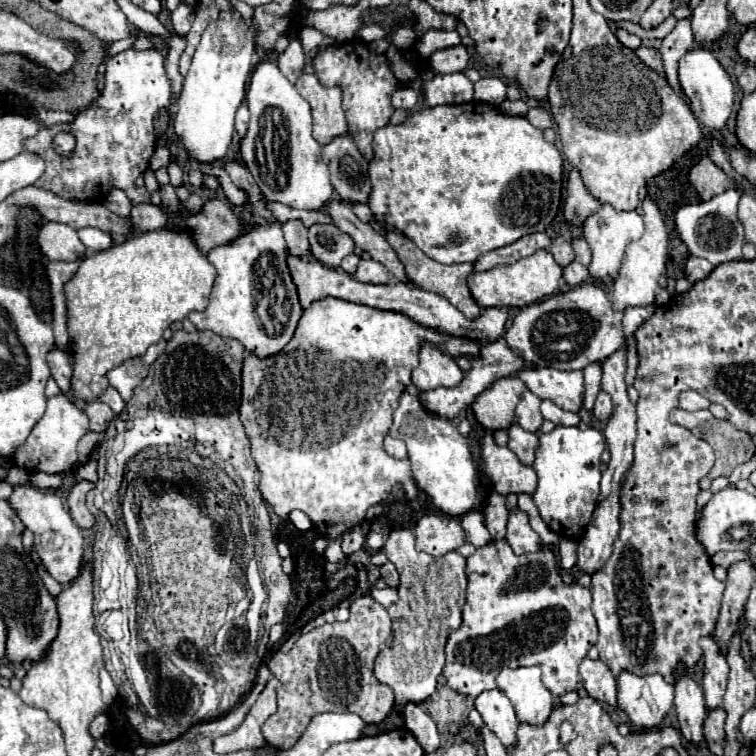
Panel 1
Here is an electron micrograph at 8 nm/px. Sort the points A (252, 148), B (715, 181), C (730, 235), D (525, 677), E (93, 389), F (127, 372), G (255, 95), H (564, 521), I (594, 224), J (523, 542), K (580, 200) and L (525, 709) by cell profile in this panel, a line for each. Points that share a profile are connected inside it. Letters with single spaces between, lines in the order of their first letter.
A G
B
C
D L
E
F
H
I
J
K

